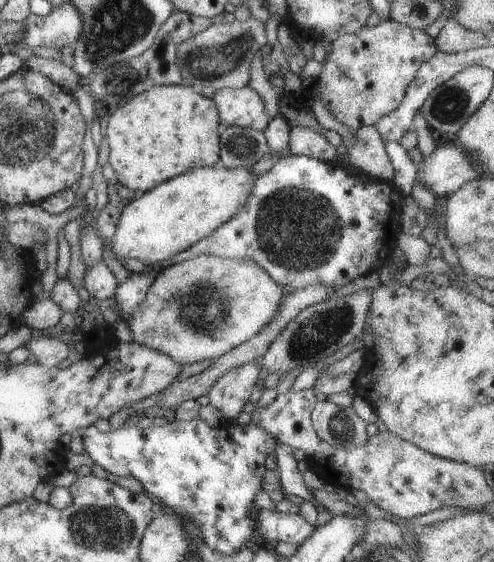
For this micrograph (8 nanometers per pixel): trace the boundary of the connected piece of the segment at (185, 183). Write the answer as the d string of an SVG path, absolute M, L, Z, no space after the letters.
M218 162L213 167L191 169L157 185L152 191L139 194L136 199L129 201L123 208L118 224L115 225L116 231L112 238L109 238L111 253L115 255L115 259L119 263L124 264L129 259L138 259L143 264L158 267L162 261L169 260L175 253L185 251L193 243L211 235L213 229L217 229L219 225L229 221L245 205L251 189L253 189L253 183L257 181L257 175L251 171L251 168L227 169Z

